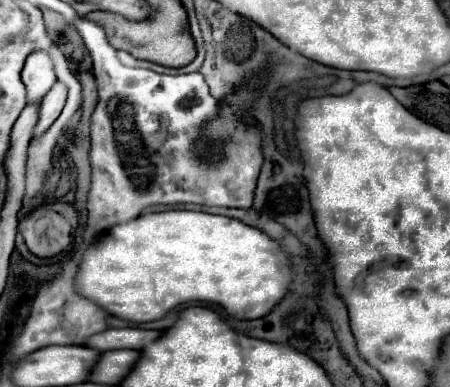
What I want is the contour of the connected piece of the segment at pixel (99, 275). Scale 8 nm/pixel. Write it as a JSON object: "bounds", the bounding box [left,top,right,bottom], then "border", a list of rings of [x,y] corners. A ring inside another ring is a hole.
{"bounds":[74,210,292,322],"border":[[[166,210],[166,212],[152,212],[152,214],[138,216],[138,220],[130,220],[126,224],[112,226],[108,232],[104,232],[104,236],[98,236],[86,248],[82,262],[78,266],[78,274],[76,274],[74,284],[76,284],[76,292],[80,292],[80,296],[86,296],[94,304],[100,304],[100,308],[104,308],[104,312],[108,312],[116,318],[122,318],[122,320],[128,320],[128,322],[152,322],[152,320],[166,316],[172,308],[176,308],[184,302],[212,302],[212,304],[222,306],[232,316],[238,316],[238,318],[244,318],[244,320],[260,318],[260,316],[266,316],[282,300],[290,280],[292,280],[292,276],[290,276],[290,264],[288,264],[286,252],[272,238],[268,238],[264,232],[260,232],[258,228],[246,226],[244,222],[228,218],[228,216],[214,216],[214,214],[192,212],[192,210]]]}

